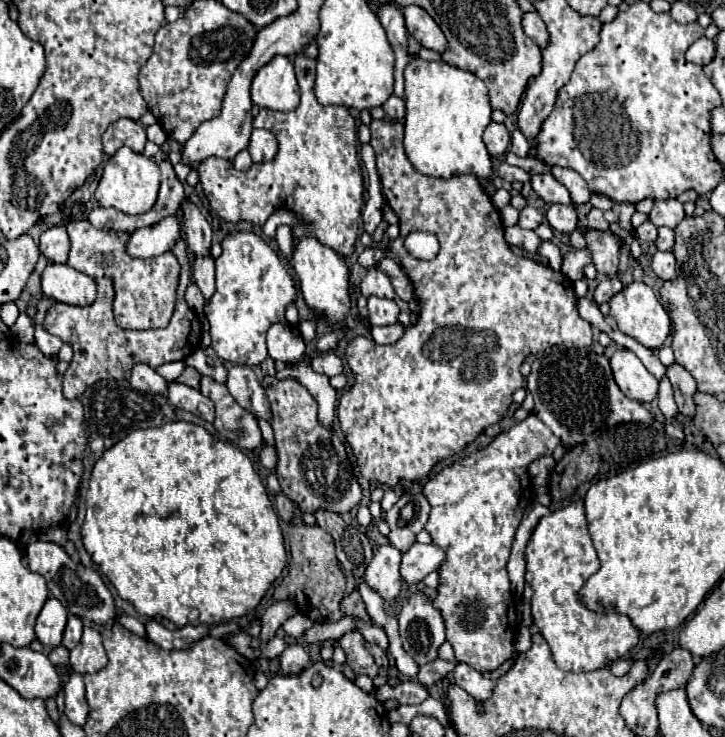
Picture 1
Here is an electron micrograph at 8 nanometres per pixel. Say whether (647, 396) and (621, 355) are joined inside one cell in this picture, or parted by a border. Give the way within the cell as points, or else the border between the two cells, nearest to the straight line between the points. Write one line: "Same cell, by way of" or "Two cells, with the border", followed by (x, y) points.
Same cell, by way of (628, 374)

